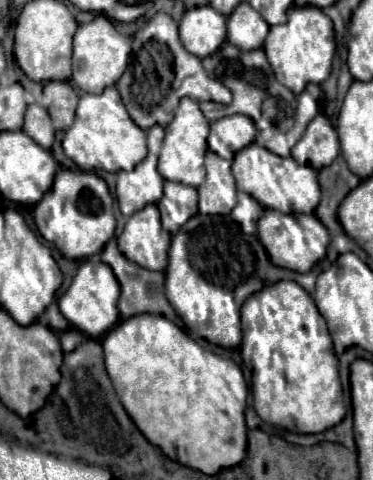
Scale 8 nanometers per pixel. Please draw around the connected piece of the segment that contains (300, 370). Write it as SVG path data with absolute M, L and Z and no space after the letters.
M278 281L252 294L241 308L241 327L240 354L242 360L252 363L253 408L260 419L292 433L322 433L344 419L346 409L344 401L340 407L342 387L332 337L312 297L296 281Z

